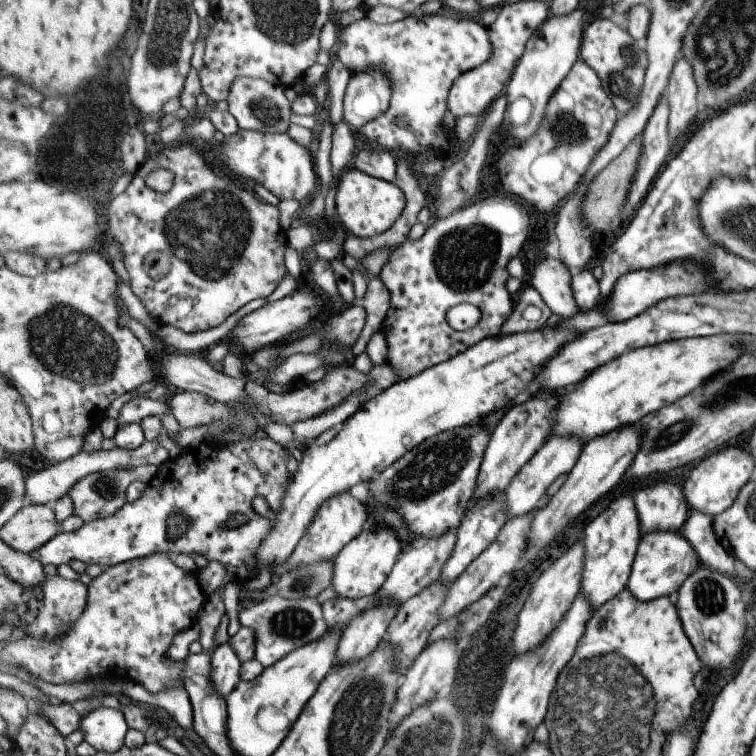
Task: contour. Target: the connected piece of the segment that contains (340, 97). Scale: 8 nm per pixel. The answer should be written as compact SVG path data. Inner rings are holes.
M337 50L332 54L331 63L328 66L326 79L328 80L328 97L330 119L332 125L344 121L344 97L353 78L353 73L337 58Z

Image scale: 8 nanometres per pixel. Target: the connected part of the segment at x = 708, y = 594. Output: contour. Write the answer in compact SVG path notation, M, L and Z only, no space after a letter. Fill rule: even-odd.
M700 566L678 592L678 611L688 637L706 668L729 668L745 646L745 602L743 592L731 576Z

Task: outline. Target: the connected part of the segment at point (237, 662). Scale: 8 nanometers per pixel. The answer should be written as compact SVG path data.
M230 640L214 649L213 672L211 672L210 679L213 682L213 692L221 694L227 700L227 697L242 680L242 663Z

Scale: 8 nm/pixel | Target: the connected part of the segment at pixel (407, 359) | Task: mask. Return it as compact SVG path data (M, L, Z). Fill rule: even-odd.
M508 195L491 196L482 199L479 202L473 202L471 205L465 206L465 208L461 208L461 210L457 210L457 212L453 212L449 218L435 221L431 227L426 229L426 233L420 239L406 240L401 248L397 248L397 250L394 250L391 253L379 275L385 286L389 288L392 298L391 308L389 309L385 322L383 322L381 328L385 333L390 348L388 352L388 363L393 365L393 368L397 371L400 378L399 381L408 381L410 378L423 373L424 370L431 369L435 365L440 365L442 362L448 361L458 354L464 353L468 348L475 346L478 342L483 341L487 337L496 337L497 335L502 334L505 320L513 314L513 310L515 309L515 306L513 305L513 296L511 296L511 292L507 290L507 280L509 280L507 264L509 264L509 261L513 260L515 256L521 254L521 250L523 250L523 246L525 246L525 242L527 242L527 238L529 238L529 230L527 230L529 224L531 224L531 222L529 222L529 214L527 214L527 210L525 210L523 204L519 204L517 200L509 198ZM465 303L474 304L481 310L481 322L479 322L473 330L456 331L451 324L449 324L448 312L458 304Z

